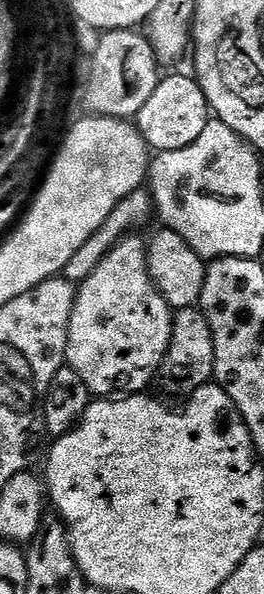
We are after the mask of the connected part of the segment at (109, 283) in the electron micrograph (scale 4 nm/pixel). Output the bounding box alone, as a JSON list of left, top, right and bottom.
[65,236,174,396]

